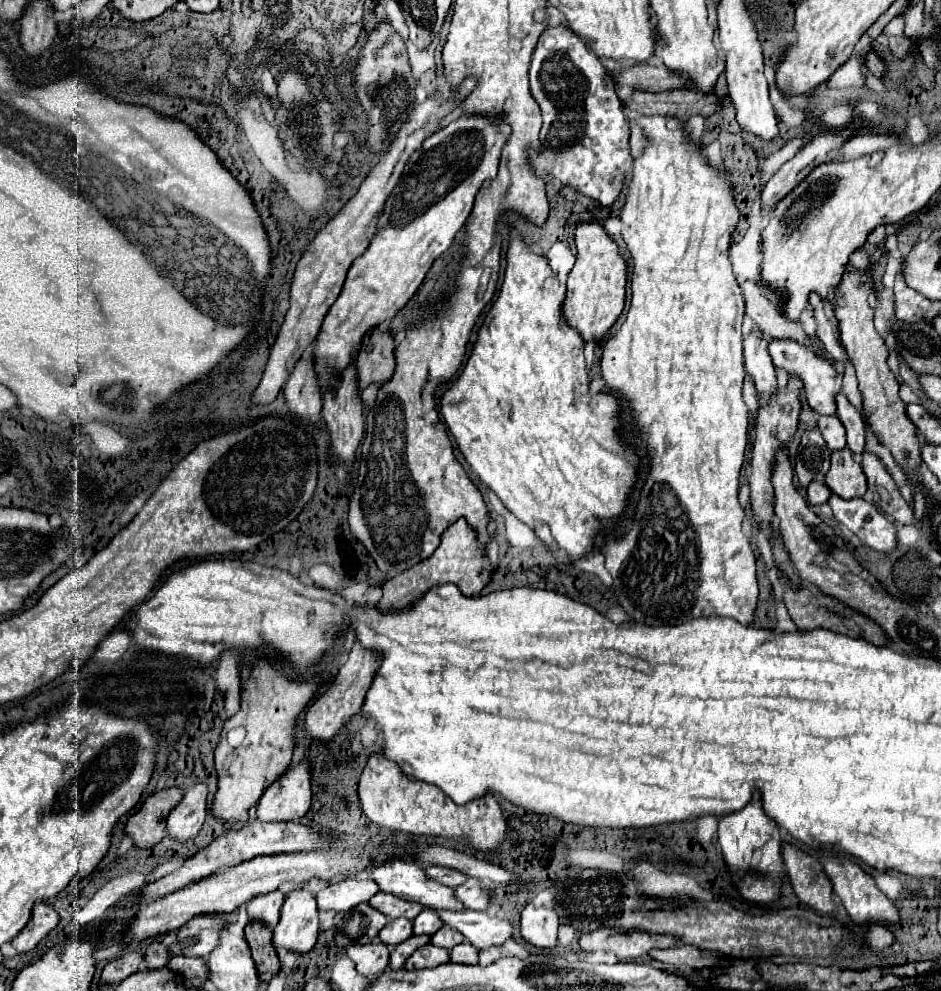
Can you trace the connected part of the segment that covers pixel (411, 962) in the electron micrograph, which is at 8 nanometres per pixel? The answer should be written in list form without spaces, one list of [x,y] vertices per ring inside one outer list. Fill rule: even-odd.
[[[427,944],[427,946],[419,948],[415,954],[411,954],[411,958],[407,960],[405,968],[407,968],[407,970],[435,968],[435,966],[447,964],[447,962],[449,962],[449,950],[447,950],[447,948],[439,948],[439,946]]]

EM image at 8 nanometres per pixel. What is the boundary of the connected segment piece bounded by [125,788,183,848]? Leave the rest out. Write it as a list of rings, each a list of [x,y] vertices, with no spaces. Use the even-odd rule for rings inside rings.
[[[167,788],[155,792],[143,802],[139,812],[127,820],[125,832],[135,840],[137,848],[151,848],[163,840],[167,814],[179,804],[181,798],[183,798],[181,788]]]

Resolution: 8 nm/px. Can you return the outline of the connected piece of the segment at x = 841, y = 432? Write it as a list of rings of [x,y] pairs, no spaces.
[[[821,416],[819,430],[829,446],[829,450],[843,450],[845,448],[845,428],[837,416]]]

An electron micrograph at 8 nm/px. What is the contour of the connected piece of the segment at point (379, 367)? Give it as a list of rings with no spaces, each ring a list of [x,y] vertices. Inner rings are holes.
[[[373,328],[365,334],[357,360],[357,376],[361,388],[367,388],[371,382],[385,382],[395,370],[395,342],[393,334],[381,328]]]

